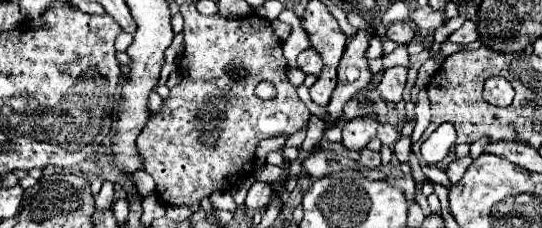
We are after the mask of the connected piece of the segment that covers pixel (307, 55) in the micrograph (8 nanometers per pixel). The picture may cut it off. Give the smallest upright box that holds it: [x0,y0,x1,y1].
[298,49,322,77]

